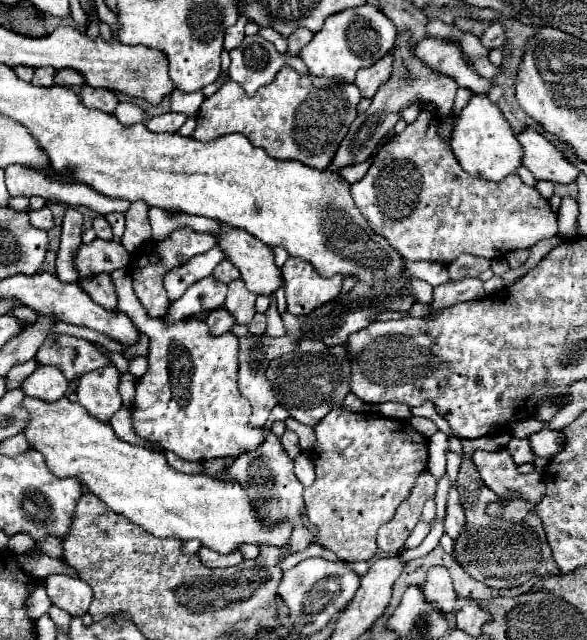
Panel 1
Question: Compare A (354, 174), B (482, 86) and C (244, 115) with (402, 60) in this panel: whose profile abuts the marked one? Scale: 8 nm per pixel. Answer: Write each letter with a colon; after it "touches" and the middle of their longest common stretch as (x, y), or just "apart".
A: touches (360, 161)
B: touches (434, 68)
C: touches (341, 141)

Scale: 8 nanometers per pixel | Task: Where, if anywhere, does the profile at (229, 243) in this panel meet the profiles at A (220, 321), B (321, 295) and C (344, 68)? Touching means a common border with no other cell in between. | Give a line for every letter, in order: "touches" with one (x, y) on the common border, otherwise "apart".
A: apart
B: touches (282, 275)
C: apart

